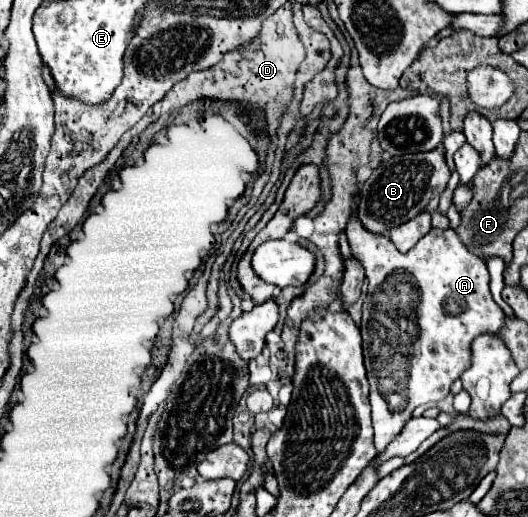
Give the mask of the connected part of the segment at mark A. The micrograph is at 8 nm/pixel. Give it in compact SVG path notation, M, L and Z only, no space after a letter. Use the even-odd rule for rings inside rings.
M352 210L346 236L352 256L364 266L368 278L360 332L378 458L402 432L414 408L450 394L452 382L470 368L472 340L480 334L498 334L505 314L491 294L486 264L464 246L454 230L430 230L414 250L400 254L390 238L362 230ZM402 272L414 278L418 292L410 320L402 320Z

